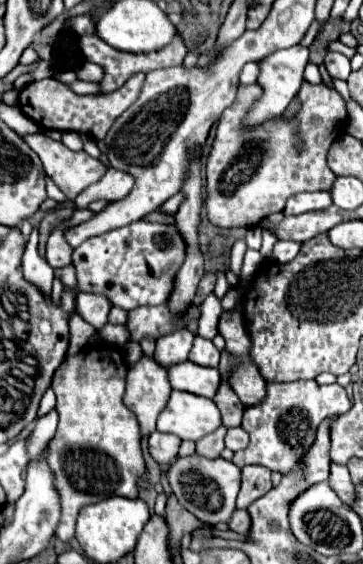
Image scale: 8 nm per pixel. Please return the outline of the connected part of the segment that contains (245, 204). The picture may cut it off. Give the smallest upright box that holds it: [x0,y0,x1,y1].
[206,83,346,227]

